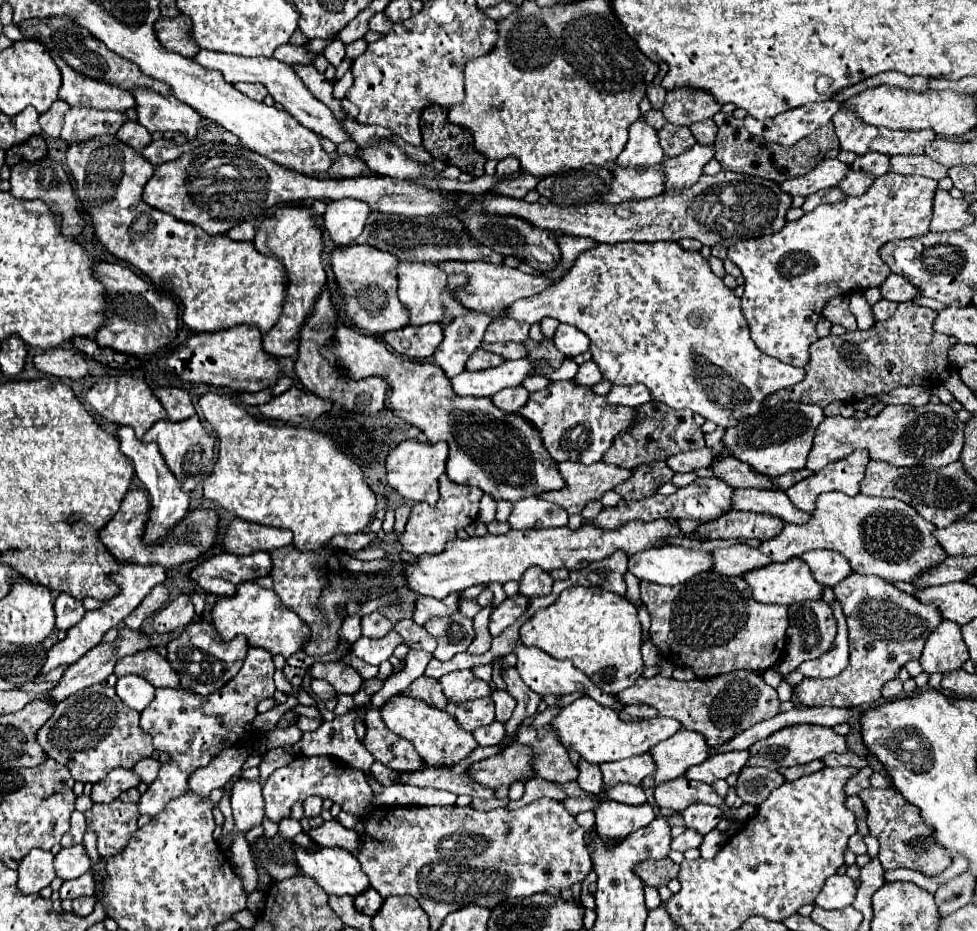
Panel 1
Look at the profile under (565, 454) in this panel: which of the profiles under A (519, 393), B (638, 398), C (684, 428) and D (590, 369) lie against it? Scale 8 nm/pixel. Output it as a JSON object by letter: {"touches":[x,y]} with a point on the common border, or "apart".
{"A":{"touches":[523,404]},"B":{"touches":[618,404]},"C":{"touches":[621,432]},"D":{"touches":[580,383]}}

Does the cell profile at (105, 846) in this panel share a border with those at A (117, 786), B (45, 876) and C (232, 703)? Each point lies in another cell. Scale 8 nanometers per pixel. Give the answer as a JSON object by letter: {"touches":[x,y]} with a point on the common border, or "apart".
{"A":{"touches":[116,797]},"B":"apart","C":{"touches":[137,805]}}

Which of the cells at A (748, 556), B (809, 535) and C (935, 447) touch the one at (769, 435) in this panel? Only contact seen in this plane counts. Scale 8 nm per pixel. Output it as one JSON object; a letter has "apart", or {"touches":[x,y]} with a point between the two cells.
{"A":"apart","B":"apart","C":{"touches":[813,441]}}

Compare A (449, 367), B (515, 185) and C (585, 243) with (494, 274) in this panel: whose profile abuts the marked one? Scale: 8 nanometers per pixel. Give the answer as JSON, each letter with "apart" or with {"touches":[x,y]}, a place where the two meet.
{"A":{"touches":[481,311]},"B":"apart","C":{"touches":[550,278]}}

